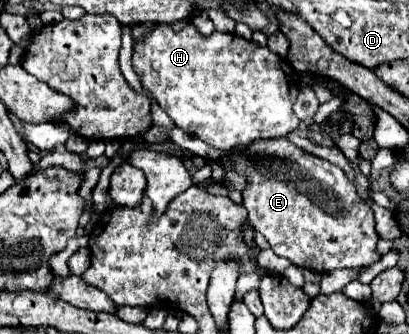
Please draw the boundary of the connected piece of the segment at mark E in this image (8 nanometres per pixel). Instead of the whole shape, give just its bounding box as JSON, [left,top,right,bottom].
[220,138,382,274]

